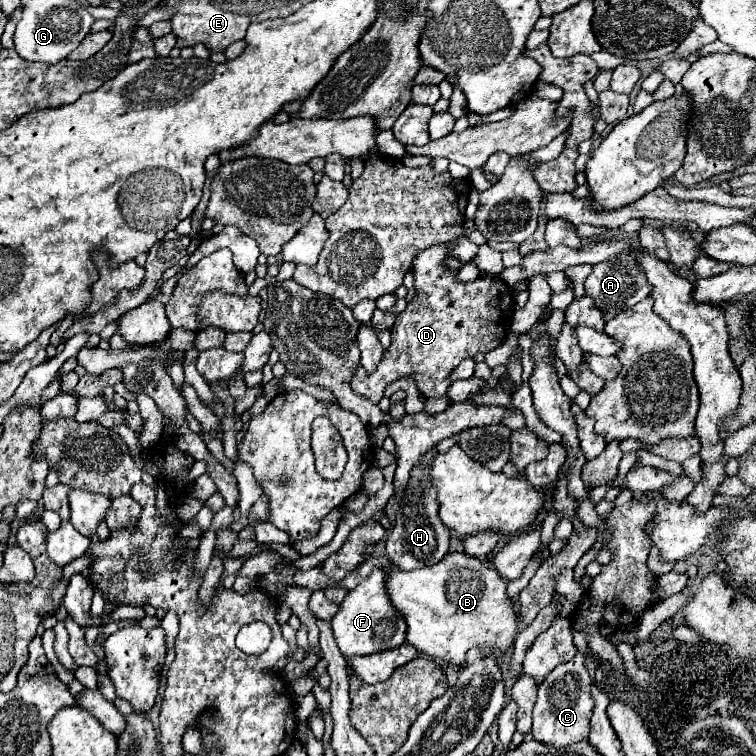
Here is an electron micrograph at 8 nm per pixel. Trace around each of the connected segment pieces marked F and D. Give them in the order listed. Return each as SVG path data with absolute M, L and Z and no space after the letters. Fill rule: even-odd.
M380 570L372 572L368 580L364 580L364 584L358 584L354 590L346 594L344 602L340 604L330 624L332 624L334 640L346 658L370 656L382 650L396 648L406 640L406 624L388 600L388 594L384 588L384 572Z
M464 238L458 248L448 250L446 244L436 244L420 252L412 262L414 272L414 290L416 298L406 306L404 312L396 316L392 328L392 346L384 352L382 362L376 372L366 374L360 366L352 378L352 388L356 394L368 396L374 404L384 394L384 388L402 376L414 374L418 390L422 396L438 398L446 394L450 380L448 374L464 360L472 358L478 352L490 352L502 344L508 334L512 320L512 290L498 276L482 276L474 282L454 280L454 272L440 266L446 256L454 256L462 262L470 262L478 246ZM442 246L442 260L440 260Z

